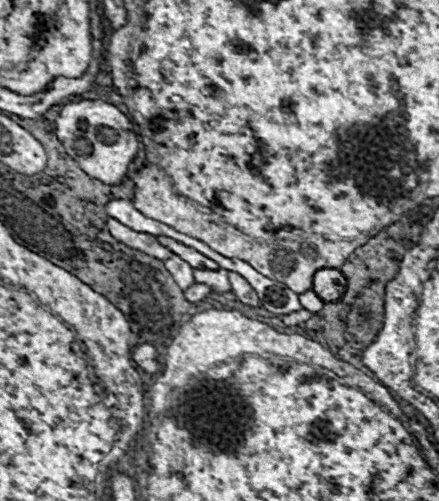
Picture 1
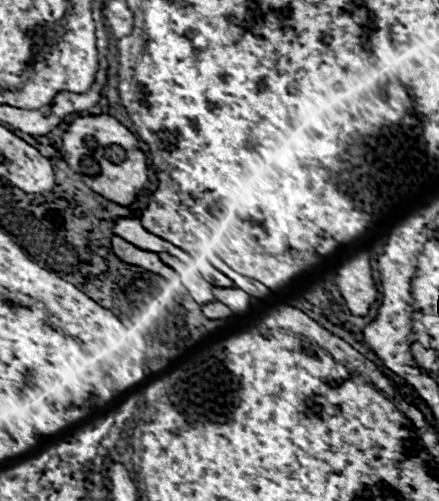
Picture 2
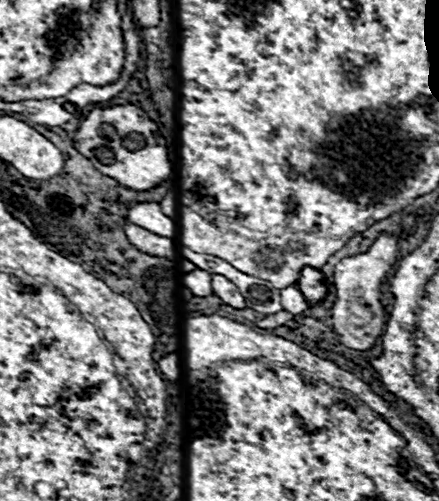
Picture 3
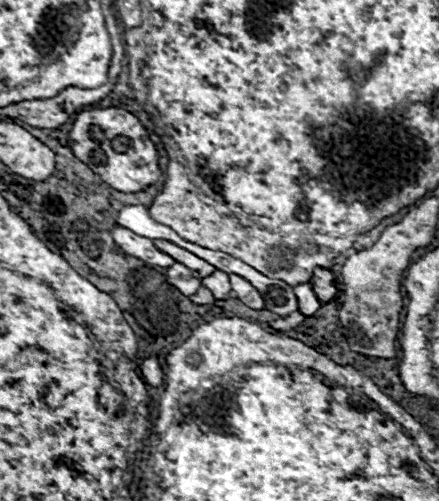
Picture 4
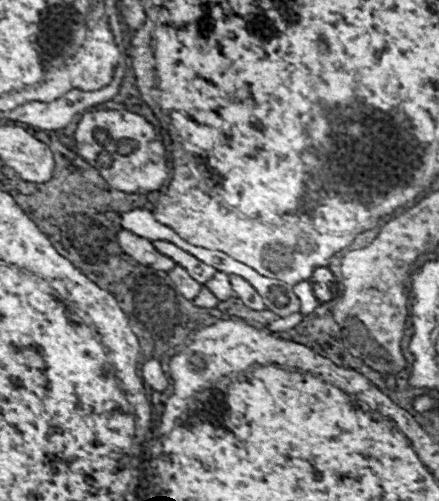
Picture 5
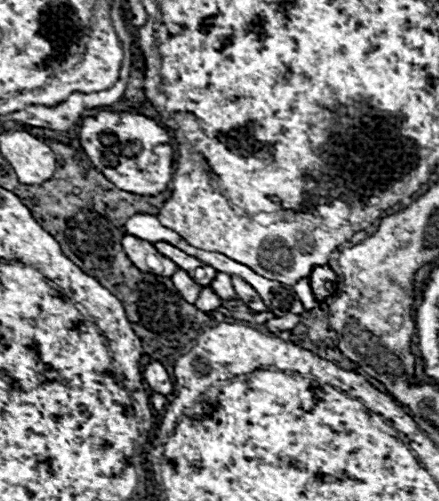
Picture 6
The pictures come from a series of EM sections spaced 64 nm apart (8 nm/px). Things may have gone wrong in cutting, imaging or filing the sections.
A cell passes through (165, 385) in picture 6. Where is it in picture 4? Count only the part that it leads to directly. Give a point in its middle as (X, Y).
(151, 371)

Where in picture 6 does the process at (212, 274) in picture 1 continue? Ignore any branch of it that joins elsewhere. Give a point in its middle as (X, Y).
(222, 286)

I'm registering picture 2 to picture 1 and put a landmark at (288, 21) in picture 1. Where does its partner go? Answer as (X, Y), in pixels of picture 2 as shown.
(291, 36)

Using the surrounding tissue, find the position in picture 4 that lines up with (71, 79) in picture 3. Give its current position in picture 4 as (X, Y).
(55, 79)

